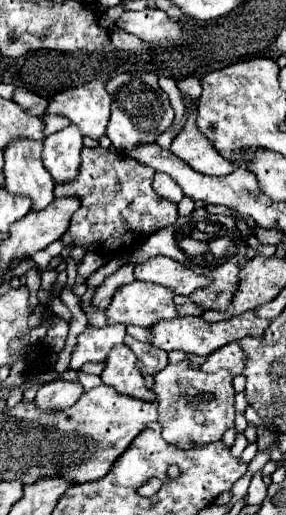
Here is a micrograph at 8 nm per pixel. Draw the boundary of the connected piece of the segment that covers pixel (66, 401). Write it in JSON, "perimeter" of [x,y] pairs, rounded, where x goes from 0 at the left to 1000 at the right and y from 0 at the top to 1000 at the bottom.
{"perimeter":[[[189,738],[154,750],[140,750],[119,784],[147,800],[203,800],[203,796],[238,796],[273,781],[273,773],[294,765],[294,753],[259,742],[231,738]]]}

